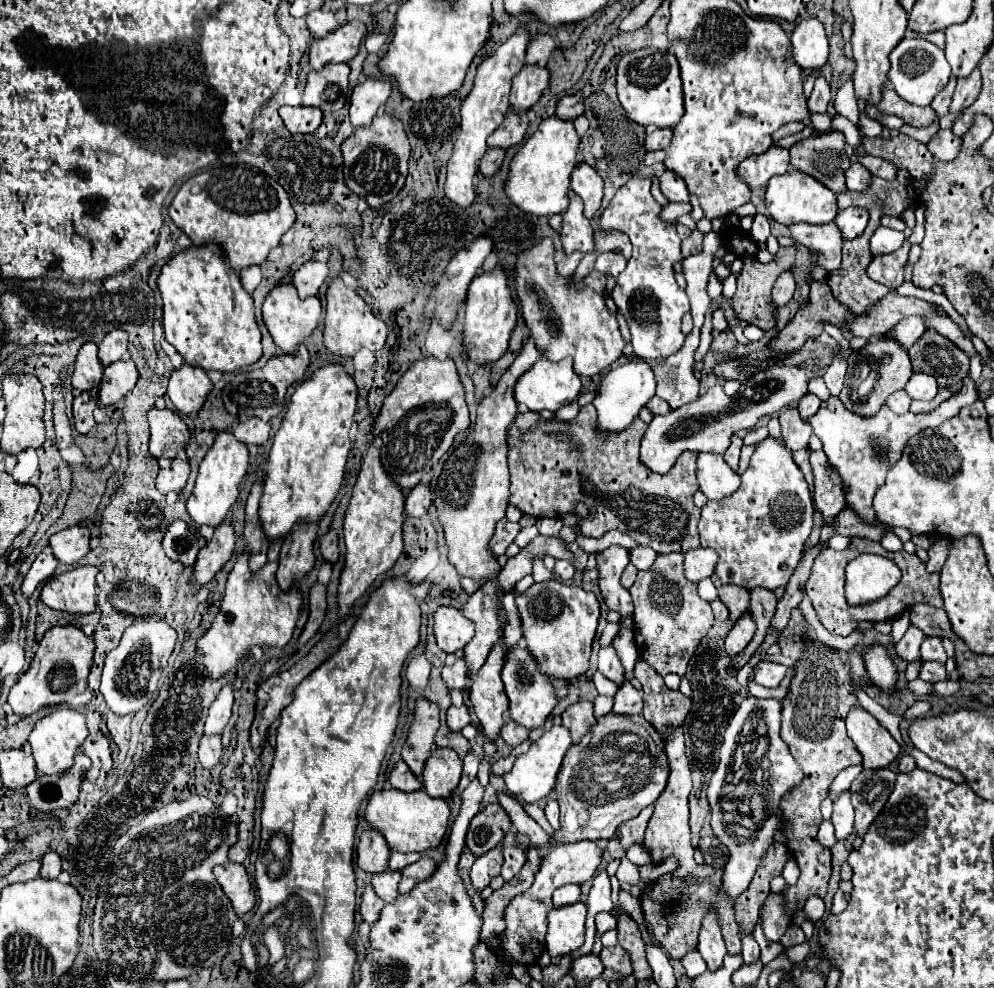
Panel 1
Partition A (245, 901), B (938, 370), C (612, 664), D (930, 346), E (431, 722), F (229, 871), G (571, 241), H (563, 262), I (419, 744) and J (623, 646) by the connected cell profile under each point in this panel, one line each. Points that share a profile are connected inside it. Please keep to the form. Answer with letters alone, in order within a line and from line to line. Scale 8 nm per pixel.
A F
B D
C
E I
G
H
J

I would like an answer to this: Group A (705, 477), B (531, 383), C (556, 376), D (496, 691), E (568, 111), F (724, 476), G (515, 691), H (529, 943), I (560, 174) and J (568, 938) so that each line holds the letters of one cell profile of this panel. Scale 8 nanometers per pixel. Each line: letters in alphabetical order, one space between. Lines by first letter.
A F
B C
D
E
G
H
I
J

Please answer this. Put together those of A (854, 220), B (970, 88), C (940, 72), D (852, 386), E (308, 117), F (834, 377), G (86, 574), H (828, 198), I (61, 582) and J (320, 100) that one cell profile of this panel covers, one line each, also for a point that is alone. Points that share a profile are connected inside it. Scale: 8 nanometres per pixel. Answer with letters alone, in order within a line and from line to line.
A
B
C
D
E
F
G I
H
J

